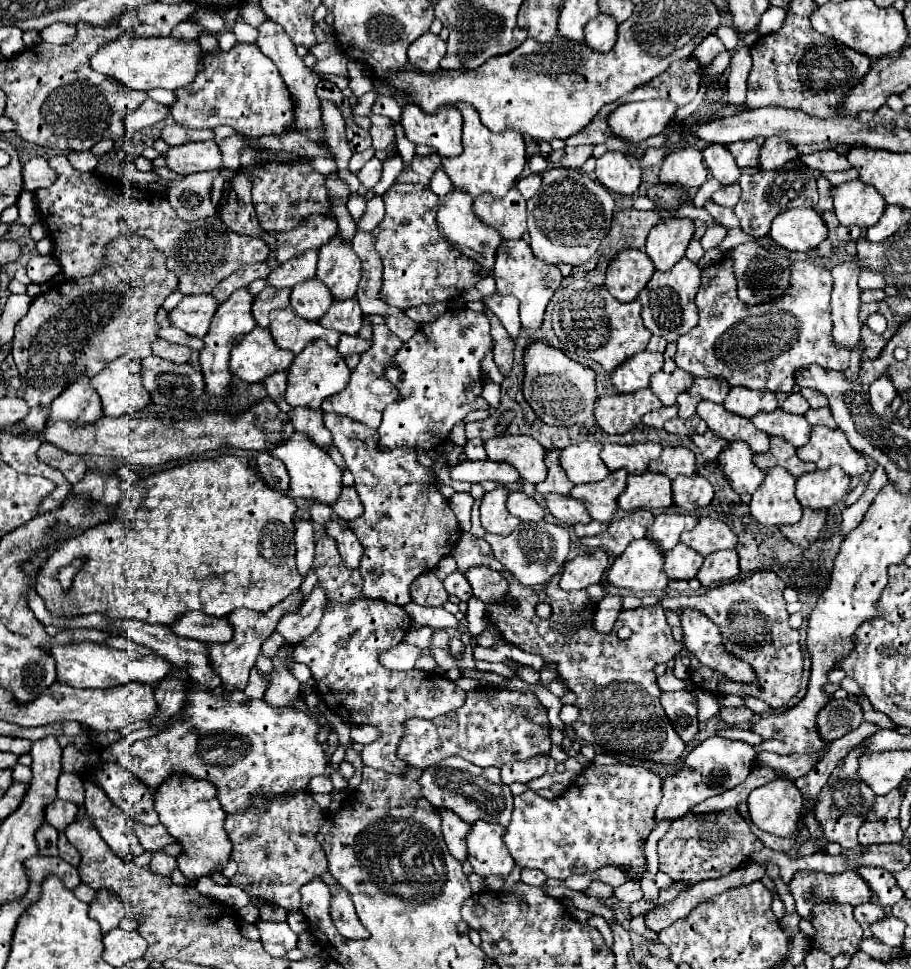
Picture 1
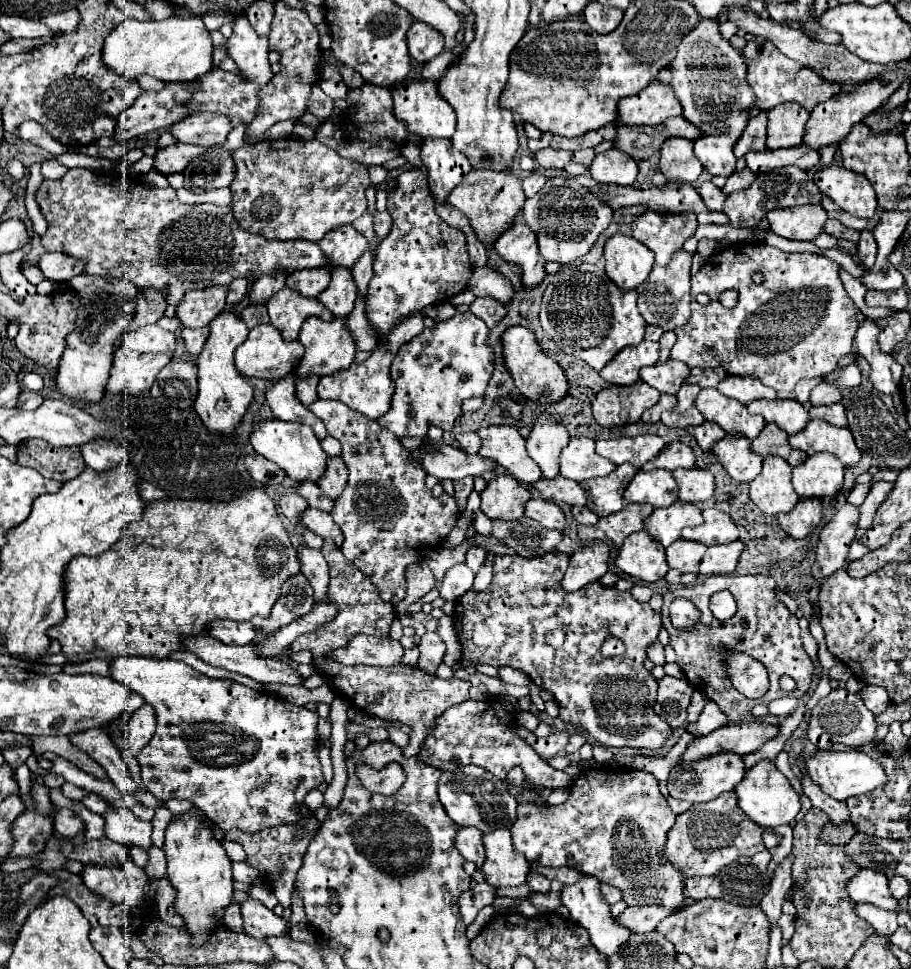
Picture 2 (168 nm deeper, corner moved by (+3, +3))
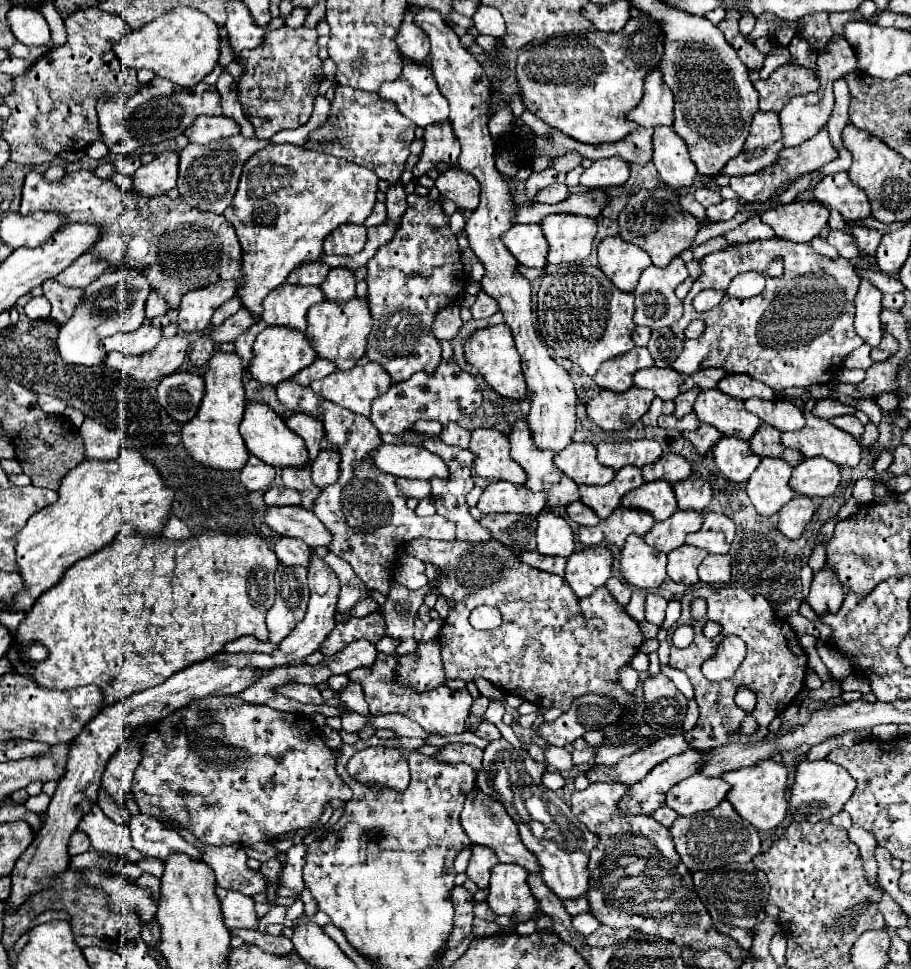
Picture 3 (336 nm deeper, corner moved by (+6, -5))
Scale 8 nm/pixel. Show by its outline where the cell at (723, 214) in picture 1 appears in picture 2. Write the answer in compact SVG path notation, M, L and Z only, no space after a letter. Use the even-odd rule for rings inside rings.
M704 182L700 188L698 188L698 194L702 196L704 204L712 210L722 210L724 208L724 202L726 202L726 196L720 192L720 188L716 188L712 182Z

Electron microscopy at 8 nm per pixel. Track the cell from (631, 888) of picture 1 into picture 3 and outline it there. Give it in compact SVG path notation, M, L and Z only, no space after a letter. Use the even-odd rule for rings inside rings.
M579 896L579 898L573 898L573 900L563 900L563 906L565 906L565 910L567 910L571 916L581 914L581 912L589 912L587 896Z

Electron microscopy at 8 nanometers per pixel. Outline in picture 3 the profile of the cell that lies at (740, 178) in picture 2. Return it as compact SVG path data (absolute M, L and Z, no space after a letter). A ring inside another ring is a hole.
M823 128L823 132L819 132L811 140L807 140L807 142L803 142L799 146L793 146L793 148L783 148L773 166L763 168L763 170L755 172L755 174L749 174L749 176L733 176L729 186L739 194L739 198L743 202L765 202L783 184L787 184L787 182L791 182L791 180L795 180L795 178L799 178L799 176L803 176L803 174L807 174L811 170L817 170L817 168L829 164L835 158L837 158L837 150L833 148L833 144L829 140L827 128Z

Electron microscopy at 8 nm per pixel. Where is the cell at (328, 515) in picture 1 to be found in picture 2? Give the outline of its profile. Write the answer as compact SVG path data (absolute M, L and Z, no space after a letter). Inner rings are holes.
M302 482L298 486L298 492L308 500L308 504L312 508L320 508L320 498L322 498L322 490L318 488L318 484L314 482Z

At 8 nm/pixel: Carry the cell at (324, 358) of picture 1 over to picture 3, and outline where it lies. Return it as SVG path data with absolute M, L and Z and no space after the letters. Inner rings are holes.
M353 298L345 304L337 304L331 300L323 300L323 304L315 304L309 308L307 314L307 338L311 340L311 346L317 350L319 358L333 360L339 370L349 370L357 364L357 356L341 358L339 352L357 352L359 356L365 354L367 336L371 332L371 314L369 314L369 302L367 298Z

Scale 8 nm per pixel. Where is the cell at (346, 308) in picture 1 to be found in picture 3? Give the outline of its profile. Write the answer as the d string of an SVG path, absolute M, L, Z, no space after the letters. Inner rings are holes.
M337 266L331 268L325 282L321 284L321 290L327 300L343 304L345 300L351 300L355 296L355 274L349 268Z

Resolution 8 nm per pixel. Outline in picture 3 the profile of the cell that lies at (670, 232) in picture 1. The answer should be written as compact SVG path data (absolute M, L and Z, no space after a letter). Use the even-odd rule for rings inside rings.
M655 188L639 190L631 194L625 208L619 214L619 236L625 242L637 244L643 248L655 266L667 266L675 256L693 244L693 238L699 230L699 222L679 206L679 192L673 188Z

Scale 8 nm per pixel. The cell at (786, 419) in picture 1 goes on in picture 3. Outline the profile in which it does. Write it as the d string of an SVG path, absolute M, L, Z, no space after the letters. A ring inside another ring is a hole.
M749 398L745 400L745 406L749 412L757 414L763 422L775 426L781 432L795 432L799 428L803 428L803 412L789 400L783 398L773 398L773 400L765 400L765 398Z

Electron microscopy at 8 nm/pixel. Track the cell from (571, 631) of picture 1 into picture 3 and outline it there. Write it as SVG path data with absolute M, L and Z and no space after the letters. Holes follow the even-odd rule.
M417 538L407 544L407 552L423 562L433 562L441 570L439 594L443 594L451 606L449 616L439 632L441 658L449 680L461 678L465 682L473 682L475 678L485 678L499 690L521 696L539 708L567 710L573 704L573 698L579 698L587 692L599 692L621 700L623 714L629 714L635 708L633 696L615 684L615 678L619 668L627 666L637 654L645 636L641 634L639 624L627 614L627 610L611 596L605 586L597 588L587 598L577 598L563 578L519 562L513 548L507 548L493 538L485 542L443 542ZM479 604L489 604L501 612L501 628L483 632L475 630L469 624L469 614Z

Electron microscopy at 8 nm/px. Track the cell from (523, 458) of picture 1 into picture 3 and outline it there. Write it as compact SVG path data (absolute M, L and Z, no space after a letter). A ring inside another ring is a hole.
M487 428L473 430L469 450L477 456L475 472L481 478L525 484L527 476L523 468L515 460L511 460L505 434L497 430L487 430Z

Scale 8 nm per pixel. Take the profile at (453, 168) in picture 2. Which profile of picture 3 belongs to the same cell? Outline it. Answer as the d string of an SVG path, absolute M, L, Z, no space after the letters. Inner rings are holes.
M449 120L427 126L423 140L425 148L419 158L419 164L413 168L415 176L427 174L429 170L435 168L437 162L457 162L461 148Z

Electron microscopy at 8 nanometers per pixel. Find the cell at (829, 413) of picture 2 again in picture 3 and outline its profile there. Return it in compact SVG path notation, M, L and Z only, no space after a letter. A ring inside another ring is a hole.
M847 414L847 416L837 416L837 418L831 418L829 422L831 422L833 426L837 426L837 428L849 432L855 440L859 440L859 438L863 436L863 424L859 422L857 416L851 416L851 414Z

